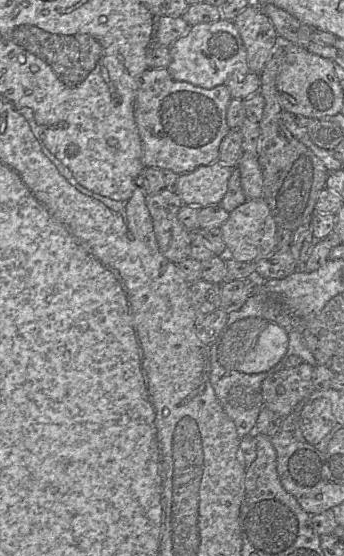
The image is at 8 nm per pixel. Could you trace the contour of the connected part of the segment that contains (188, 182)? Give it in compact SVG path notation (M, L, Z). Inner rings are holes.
M219 160L179 175L175 192L185 205L206 207L219 204L228 190L233 168Z

